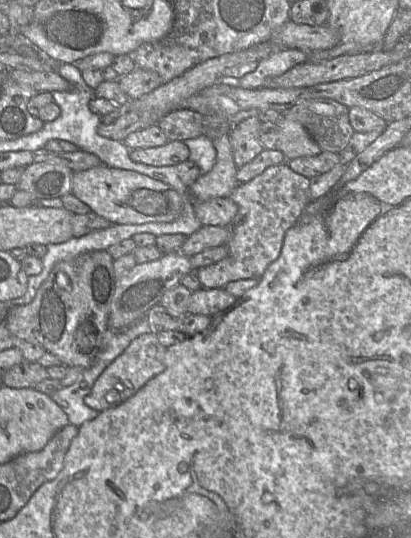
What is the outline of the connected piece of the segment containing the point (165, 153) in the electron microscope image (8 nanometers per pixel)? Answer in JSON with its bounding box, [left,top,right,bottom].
[129,141,189,167]

